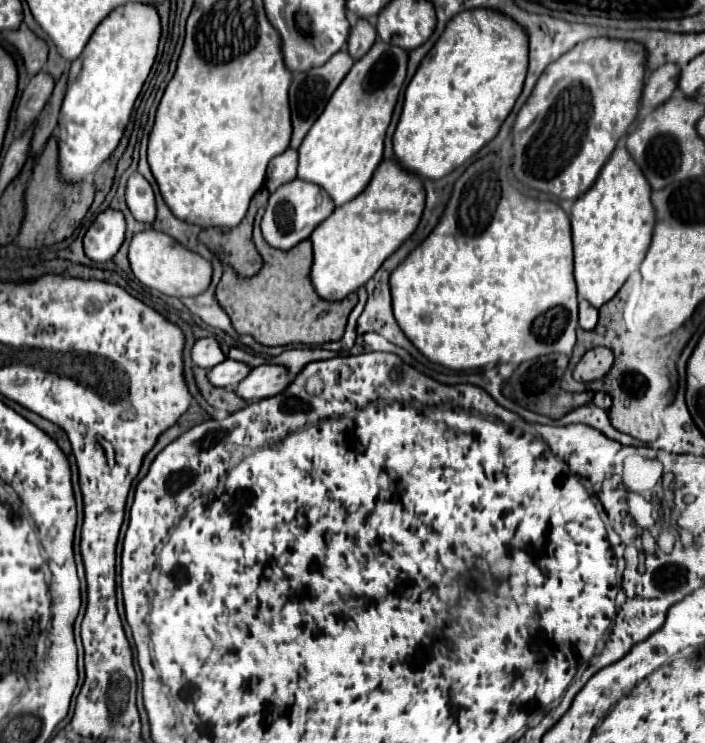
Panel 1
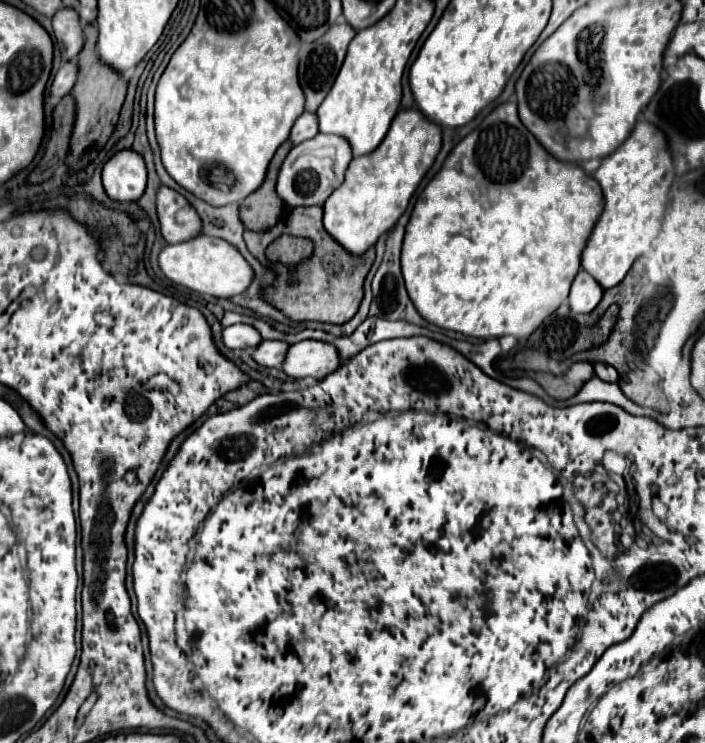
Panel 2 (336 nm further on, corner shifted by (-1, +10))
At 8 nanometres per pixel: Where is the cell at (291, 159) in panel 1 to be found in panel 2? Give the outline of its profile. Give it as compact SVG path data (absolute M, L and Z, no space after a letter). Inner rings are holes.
M303 113L293 125L289 141L295 147L295 145L299 145L299 143L303 143L315 135L317 135L317 115L315 113Z

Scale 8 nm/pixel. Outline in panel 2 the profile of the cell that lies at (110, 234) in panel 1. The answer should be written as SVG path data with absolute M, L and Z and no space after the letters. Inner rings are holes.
M127 149L119 151L103 167L103 187L109 199L119 203L139 201L147 183L145 161L139 153Z

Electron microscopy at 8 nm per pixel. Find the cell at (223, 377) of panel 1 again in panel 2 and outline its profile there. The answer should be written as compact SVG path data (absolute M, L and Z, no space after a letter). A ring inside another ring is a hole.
M261 341L253 351L253 359L263 367L279 367L287 353L287 343L283 341Z

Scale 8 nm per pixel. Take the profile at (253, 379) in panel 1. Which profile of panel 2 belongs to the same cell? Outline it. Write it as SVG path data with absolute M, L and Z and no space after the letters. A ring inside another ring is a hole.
M301 341L289 347L281 371L293 379L323 379L341 365L337 349L323 341Z

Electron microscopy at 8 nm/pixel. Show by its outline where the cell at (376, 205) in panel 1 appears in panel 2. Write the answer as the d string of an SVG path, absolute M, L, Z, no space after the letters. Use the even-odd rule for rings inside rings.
M417 109L399 111L389 127L385 141L379 149L369 155L351 161L345 183L335 189L329 201L323 205L325 231L339 243L347 253L363 255L377 239L389 233L399 217L405 213L415 189L433 165L441 149L441 129L425 121Z

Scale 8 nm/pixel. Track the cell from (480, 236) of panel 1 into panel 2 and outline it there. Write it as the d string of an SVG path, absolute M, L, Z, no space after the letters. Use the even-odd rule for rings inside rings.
M511 101L503 103L495 107L473 133L469 133L461 143L453 147L441 171L429 181L429 185L417 197L417 203L413 207L411 219L405 229L405 239L403 239L403 249L401 249L401 265L403 265L403 279L407 285L407 293L415 309L419 309L419 313L425 317L425 321L441 329L457 331L457 333L463 333L467 337L477 337L477 339L499 339L505 335L513 335L515 339L527 339L567 299L571 281L575 279L581 267L579 265L581 251L601 211L603 211L603 193L599 185L595 183L595 179L585 175L577 165L563 163L547 155L545 149L537 143L537 139L519 121L517 103L511 103ZM543 297L551 297L551 305L543 305Z

